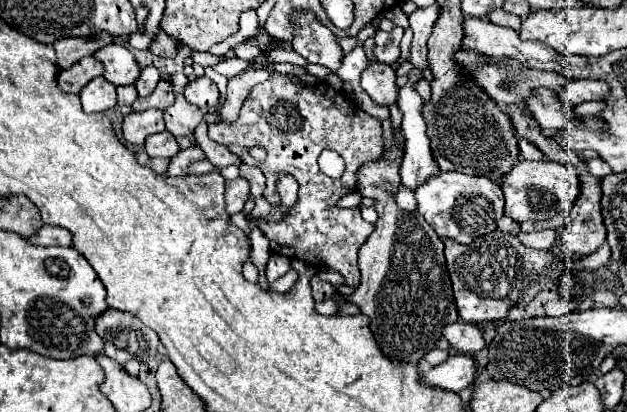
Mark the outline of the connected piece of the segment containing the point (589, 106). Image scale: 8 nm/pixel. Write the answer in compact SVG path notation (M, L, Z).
M603 100L579 104L579 106L575 106L573 112L577 112L577 116L583 116L583 114L593 114L593 116L597 116L601 110L605 110L605 102L603 102Z

